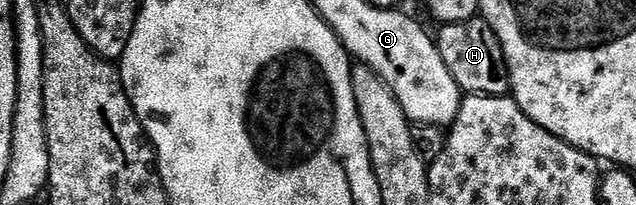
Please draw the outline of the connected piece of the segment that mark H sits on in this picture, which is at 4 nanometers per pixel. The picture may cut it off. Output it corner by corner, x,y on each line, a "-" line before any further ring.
479,17
469,22
449,22
439,27
440,34
435,35
436,47
440,49
442,64
450,68
450,76
454,76
465,95
489,94
504,96
509,93
508,65
502,52
502,44
490,28
490,24

